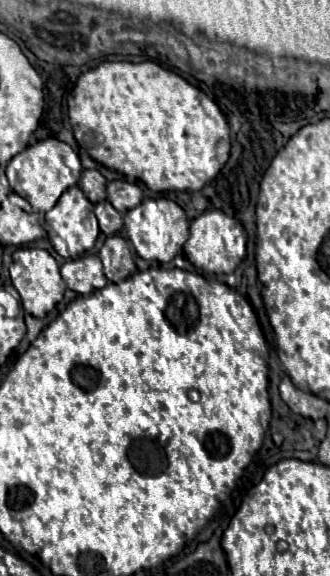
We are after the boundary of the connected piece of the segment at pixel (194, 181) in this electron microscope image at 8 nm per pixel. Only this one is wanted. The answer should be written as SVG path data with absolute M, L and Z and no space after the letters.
M102 62L98 68L82 74L68 98L68 112L72 112L72 130L74 130L74 138L80 144L80 148L84 148L96 162L104 164L110 170L116 170L128 178L136 178L142 180L150 190L156 192L164 192L164 190L202 190L208 182L212 182L216 178L216 174L221 171L230 155L230 129L225 115L222 113L218 105L206 96L202 90L194 88L192 84L188 84L182 76L158 66L156 62L140 62L140 64L132 62Z

